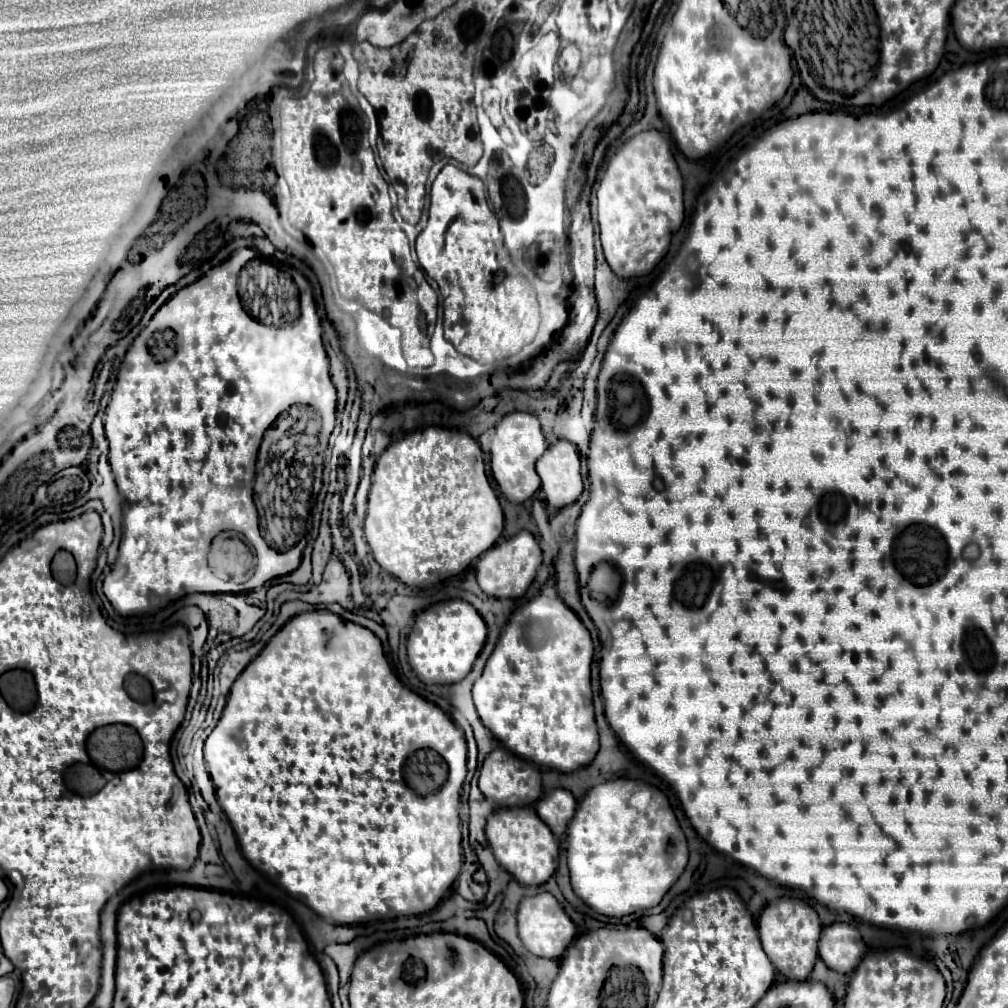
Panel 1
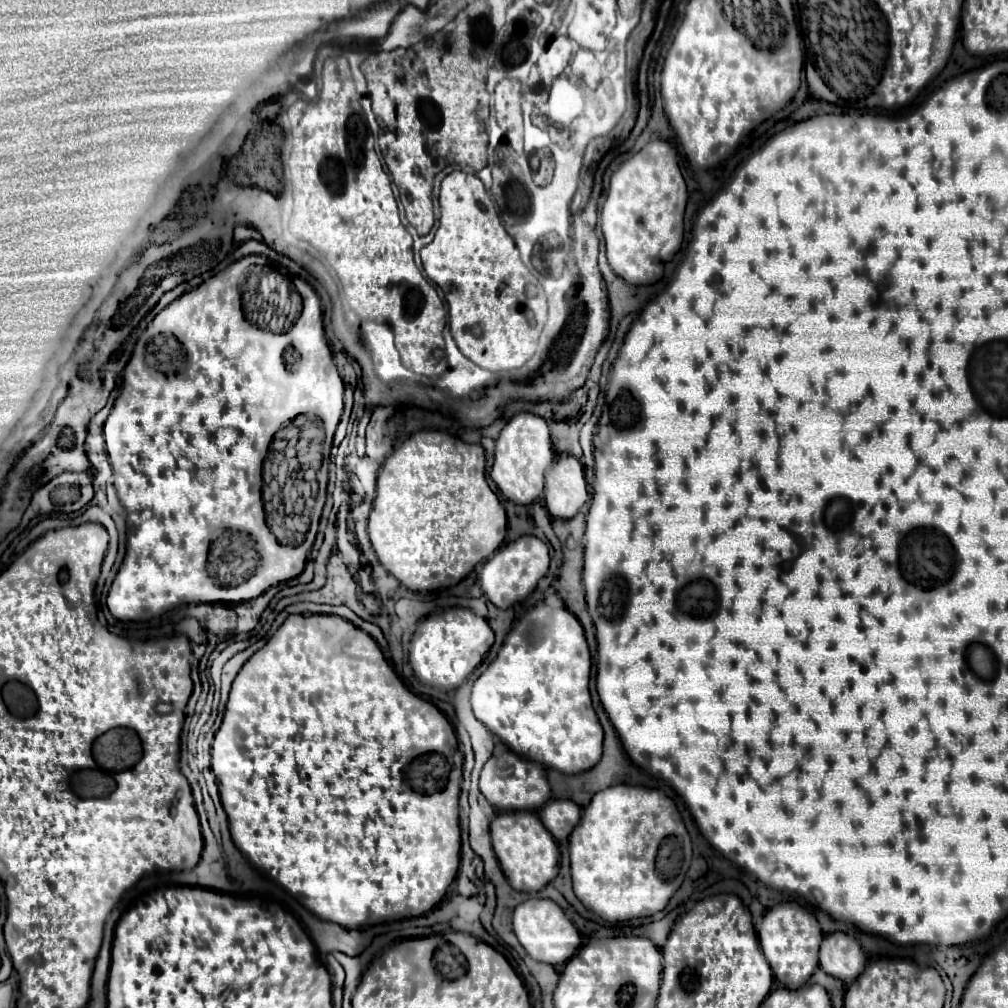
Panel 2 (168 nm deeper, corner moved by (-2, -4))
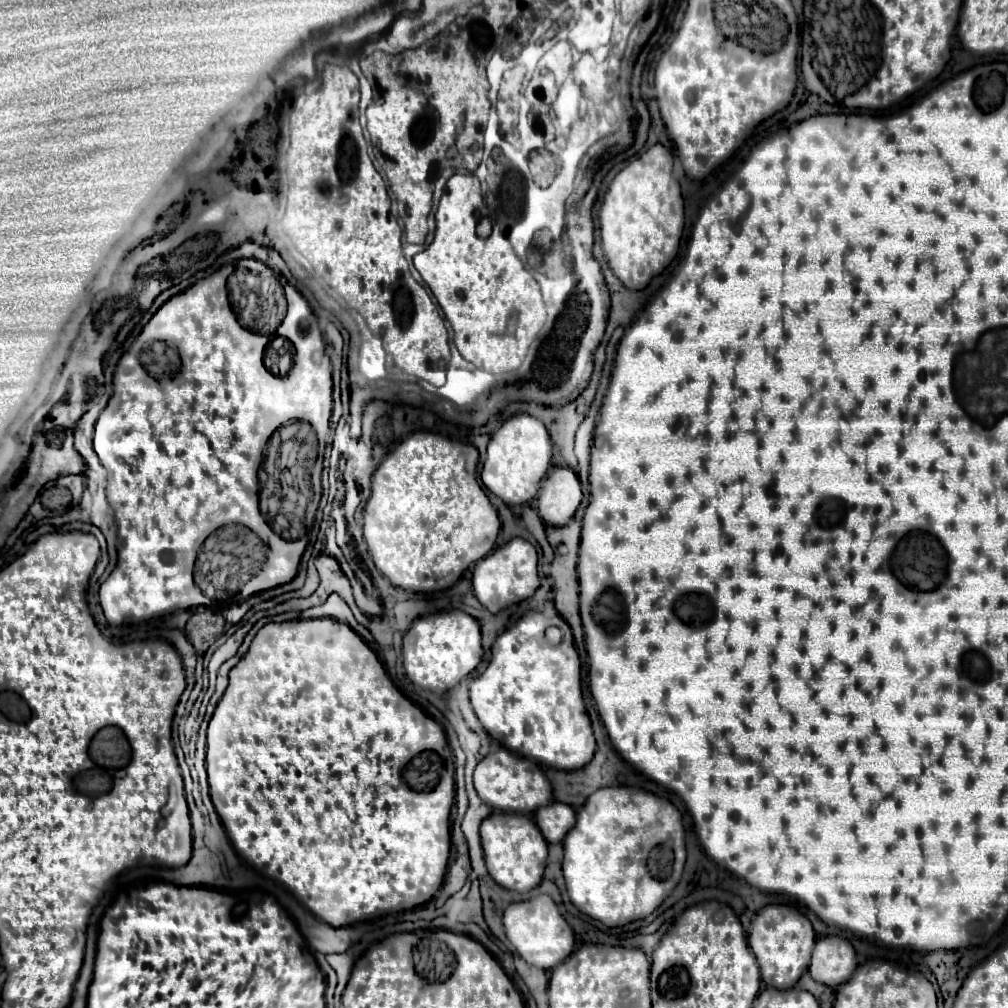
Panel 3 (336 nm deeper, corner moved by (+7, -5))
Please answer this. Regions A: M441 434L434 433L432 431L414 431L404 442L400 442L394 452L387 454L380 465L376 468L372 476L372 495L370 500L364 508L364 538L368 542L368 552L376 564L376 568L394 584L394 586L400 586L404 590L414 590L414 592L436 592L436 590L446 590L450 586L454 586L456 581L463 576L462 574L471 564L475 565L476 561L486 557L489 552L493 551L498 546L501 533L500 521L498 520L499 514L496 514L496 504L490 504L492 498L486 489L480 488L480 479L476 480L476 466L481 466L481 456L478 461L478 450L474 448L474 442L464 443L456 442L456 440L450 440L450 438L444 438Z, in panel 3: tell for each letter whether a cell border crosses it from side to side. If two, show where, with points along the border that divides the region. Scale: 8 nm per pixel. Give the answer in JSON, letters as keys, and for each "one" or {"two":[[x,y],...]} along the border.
{"A":"one"}

